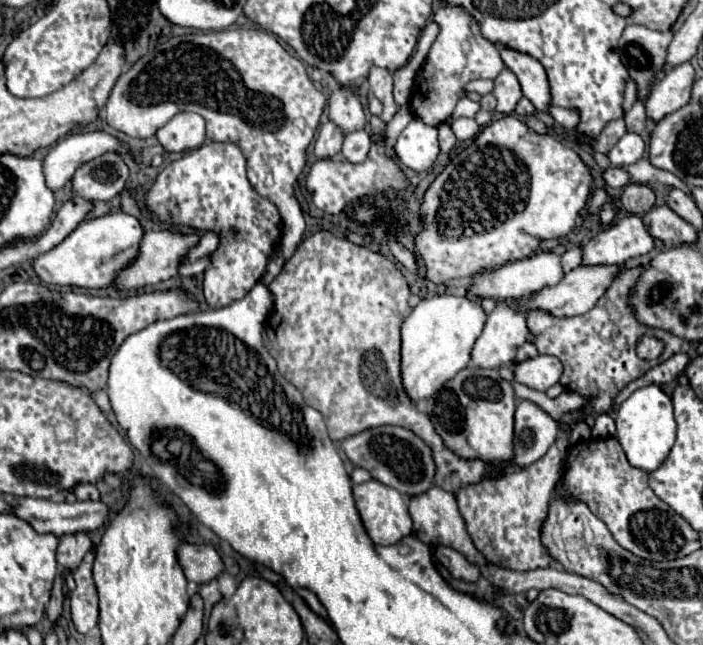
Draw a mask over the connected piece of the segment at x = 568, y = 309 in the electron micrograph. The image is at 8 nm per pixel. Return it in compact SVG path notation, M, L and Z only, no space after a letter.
M605 265L605 267L577 267L577 269L569 271L557 285L539 289L537 293L531 293L529 297L519 297L517 301L511 303L511 309L517 311L517 313L523 313L523 315L527 315L533 309L545 311L545 313L549 313L553 317L583 315L597 303L597 299L605 293L605 289L617 277L617 273L619 273L619 267L613 267L613 265Z

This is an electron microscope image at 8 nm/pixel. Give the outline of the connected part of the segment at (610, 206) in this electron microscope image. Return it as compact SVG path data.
M607 203L607 205L603 205L601 211L599 211L599 223L601 223L603 227L605 227L605 225L611 225L613 219L615 219L615 213L617 213L615 203Z

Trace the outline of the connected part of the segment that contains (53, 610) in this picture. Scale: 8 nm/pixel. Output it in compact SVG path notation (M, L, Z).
M65 569L63 573L57 575L55 579L55 585L53 585L53 591L51 591L51 601L47 605L47 615L51 621L55 621L59 615L61 615L61 609L63 609L63 583L65 583L65 577L69 575L71 571Z

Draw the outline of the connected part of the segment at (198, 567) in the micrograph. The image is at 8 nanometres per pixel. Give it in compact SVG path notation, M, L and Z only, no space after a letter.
M183 543L177 551L177 557L185 571L185 577L197 585L209 583L225 571L223 561L219 553L213 549L213 545Z

